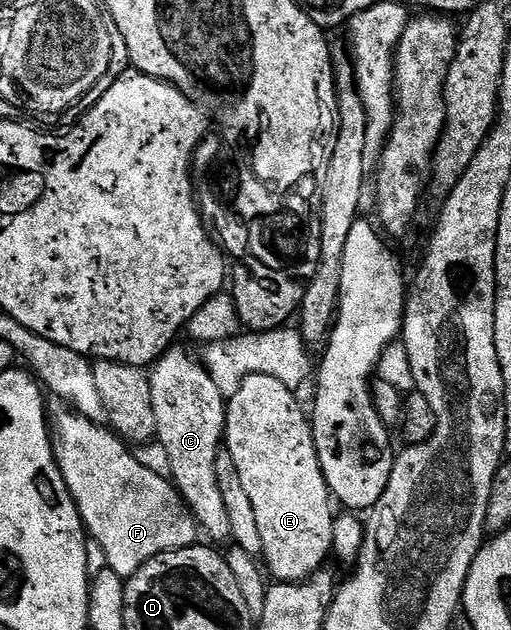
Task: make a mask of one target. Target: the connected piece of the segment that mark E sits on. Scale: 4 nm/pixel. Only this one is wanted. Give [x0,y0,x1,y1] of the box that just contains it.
[223,375,335,582]

